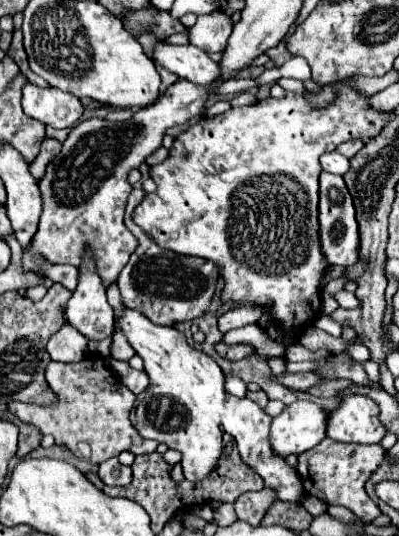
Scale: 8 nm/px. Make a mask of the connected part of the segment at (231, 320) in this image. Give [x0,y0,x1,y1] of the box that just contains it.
[219,307,261,333]

